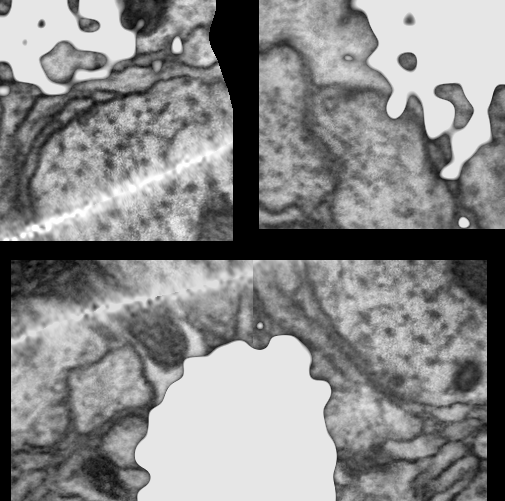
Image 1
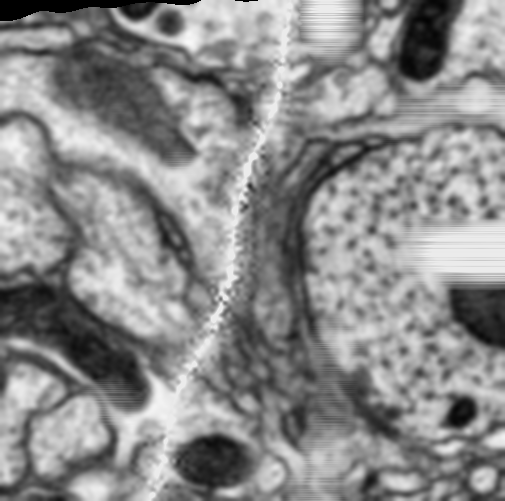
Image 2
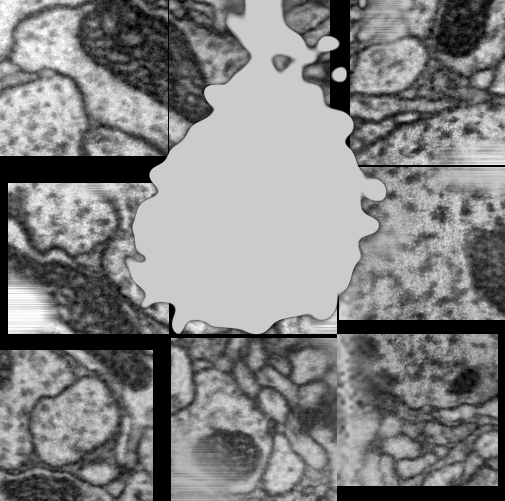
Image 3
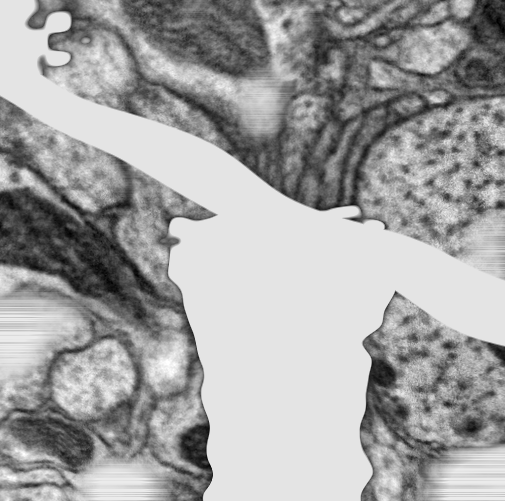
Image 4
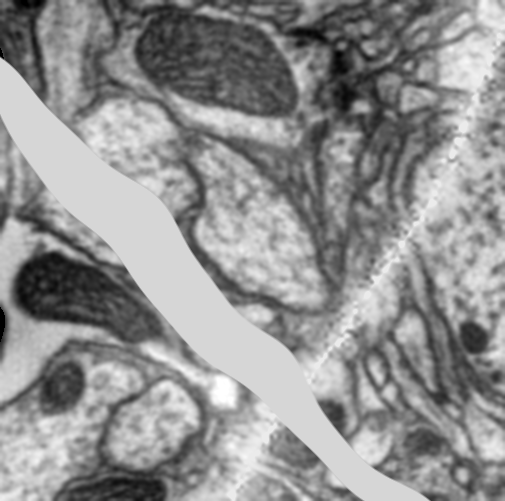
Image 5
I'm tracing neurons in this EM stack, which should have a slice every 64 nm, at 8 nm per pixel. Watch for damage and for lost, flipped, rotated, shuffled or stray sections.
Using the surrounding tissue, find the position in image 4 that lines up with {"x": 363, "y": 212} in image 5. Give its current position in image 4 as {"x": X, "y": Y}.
{"x": 313, "y": 187}

